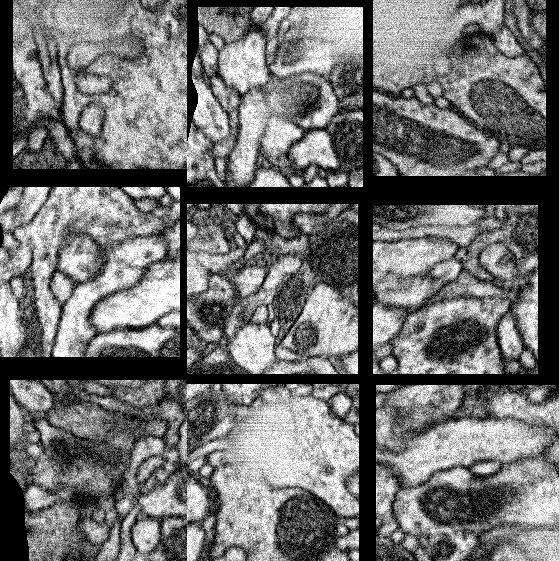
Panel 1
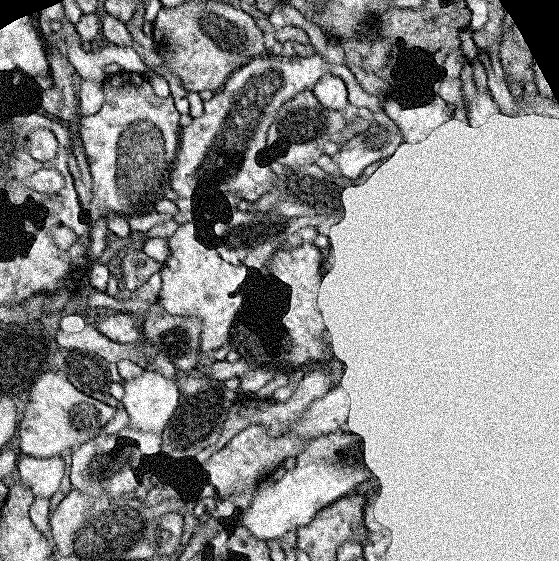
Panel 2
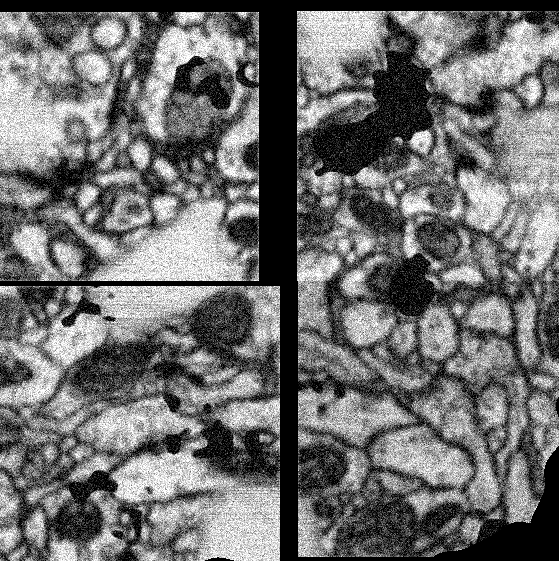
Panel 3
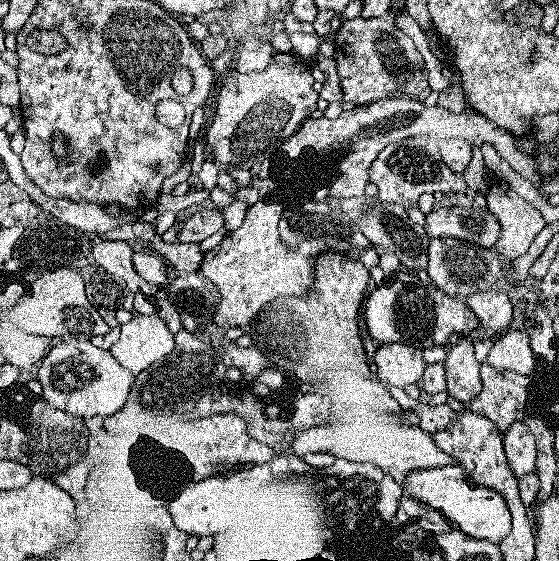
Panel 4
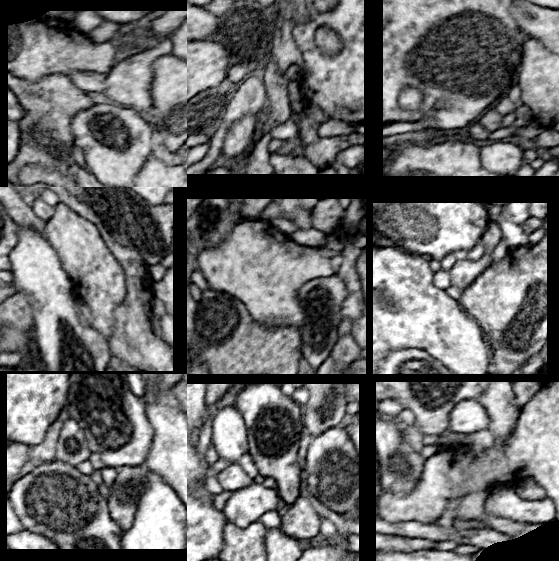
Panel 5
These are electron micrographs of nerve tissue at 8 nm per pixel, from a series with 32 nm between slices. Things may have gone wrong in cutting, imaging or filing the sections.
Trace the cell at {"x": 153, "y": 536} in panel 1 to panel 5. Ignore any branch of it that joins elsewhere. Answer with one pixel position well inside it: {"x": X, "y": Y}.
{"x": 469, "y": 416}

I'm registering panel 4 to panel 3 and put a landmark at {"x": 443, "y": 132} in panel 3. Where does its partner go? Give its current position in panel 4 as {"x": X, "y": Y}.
{"x": 479, "y": 151}

